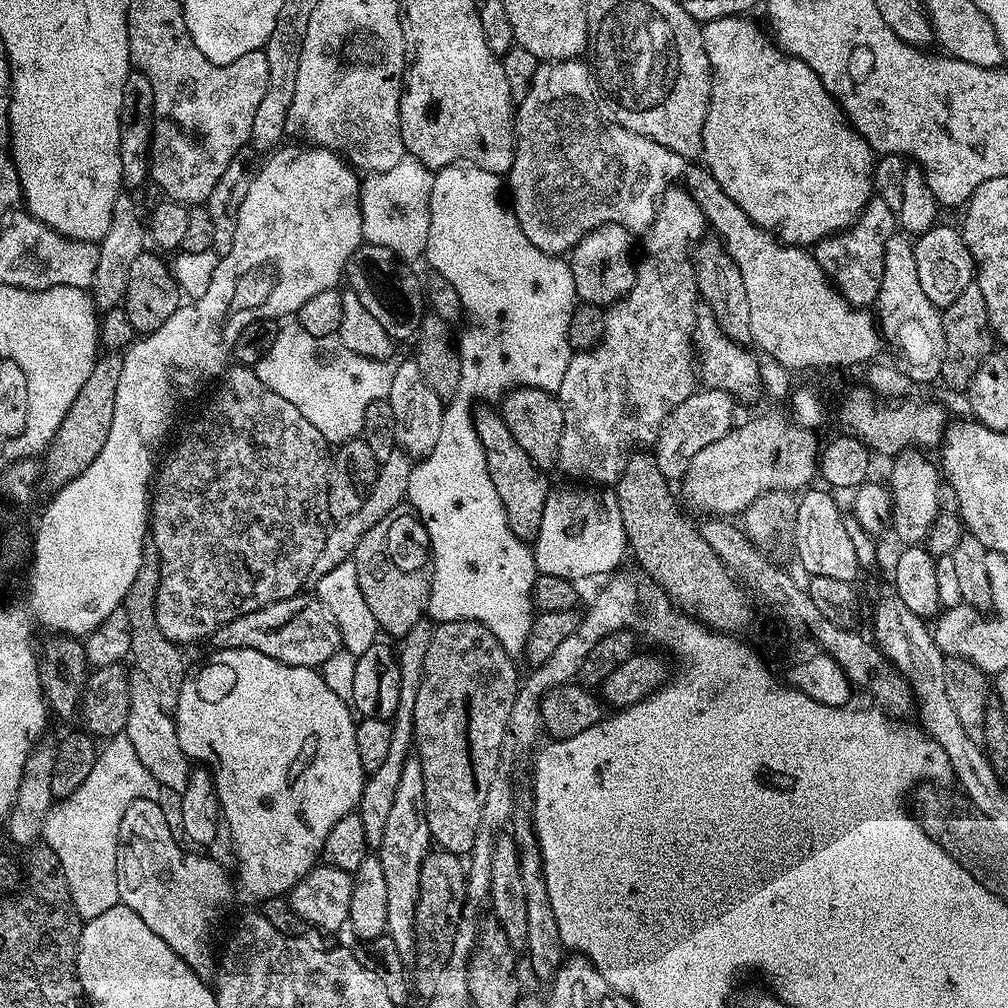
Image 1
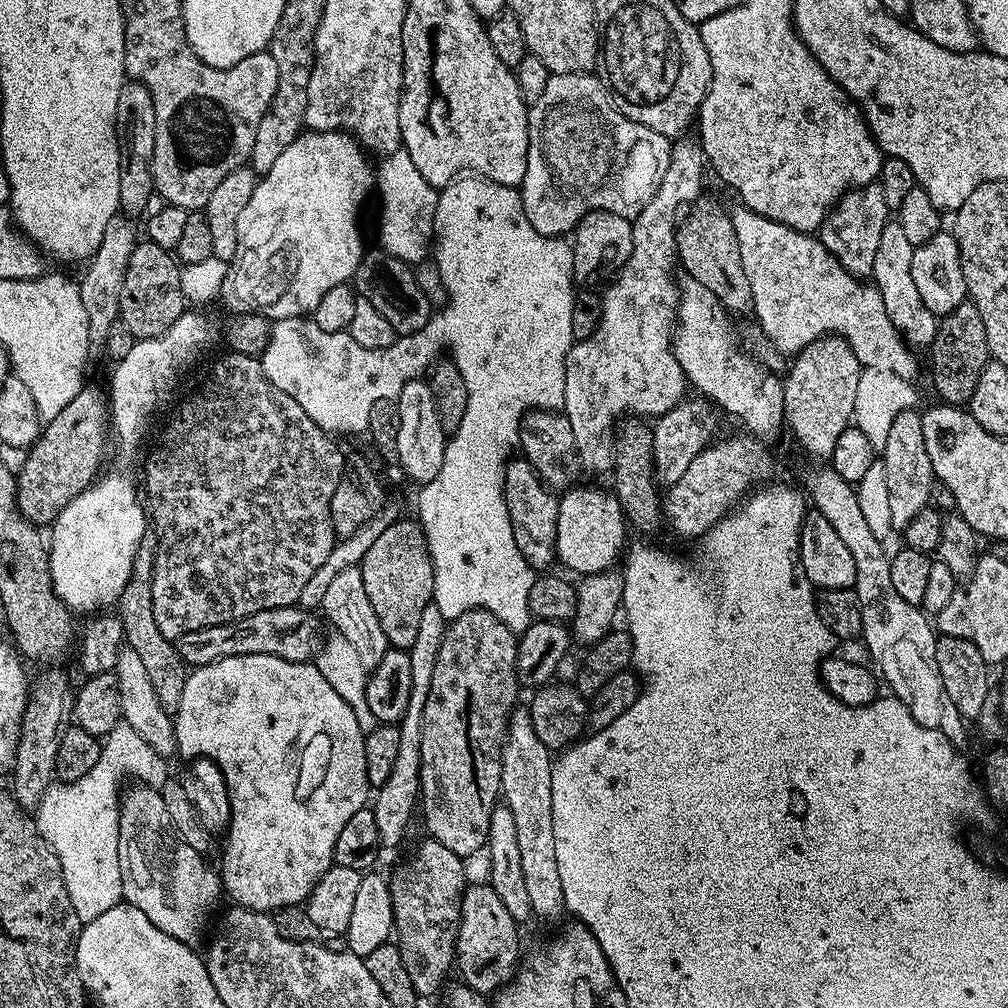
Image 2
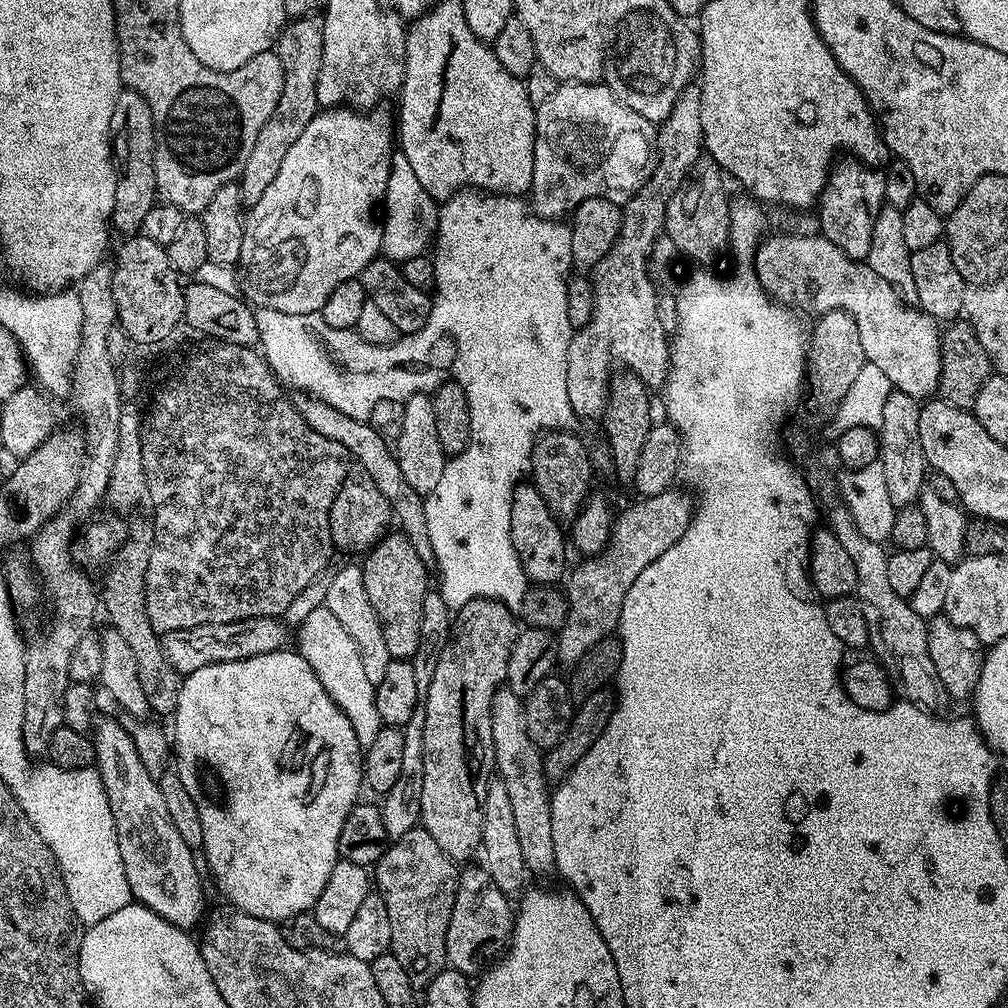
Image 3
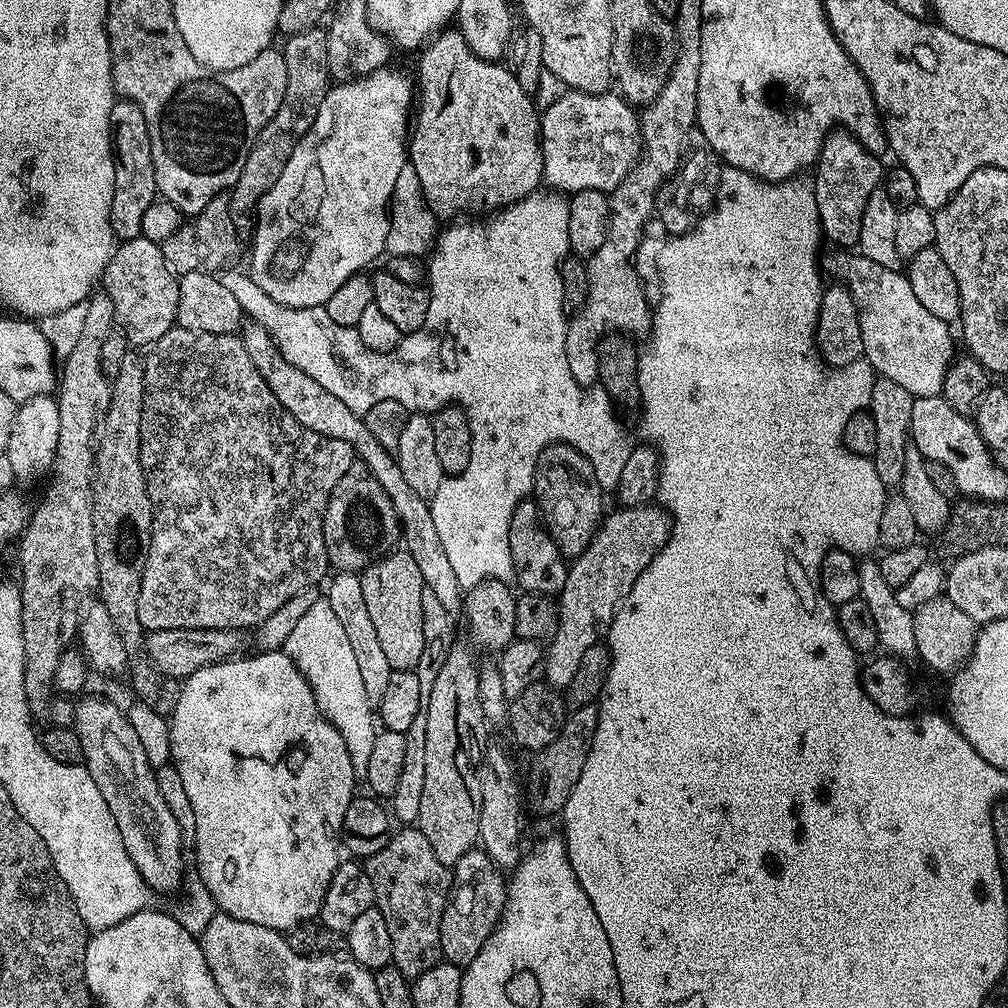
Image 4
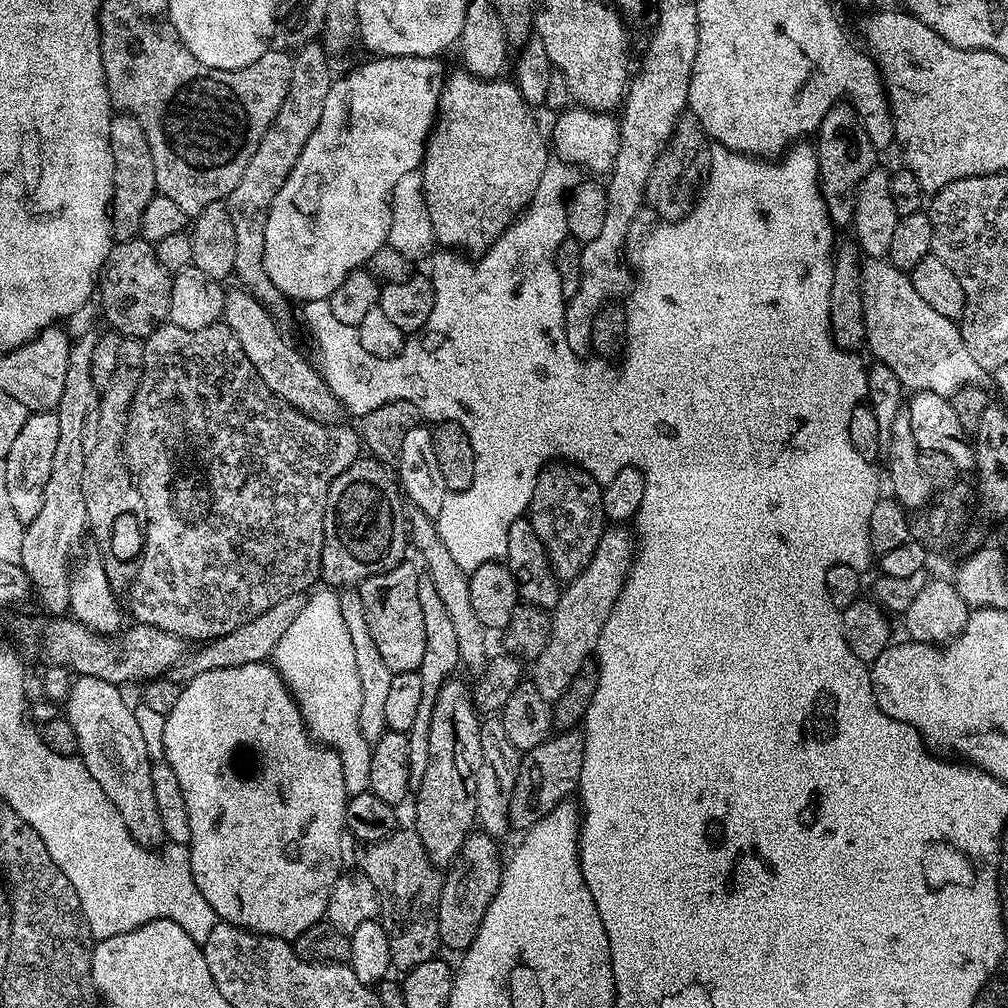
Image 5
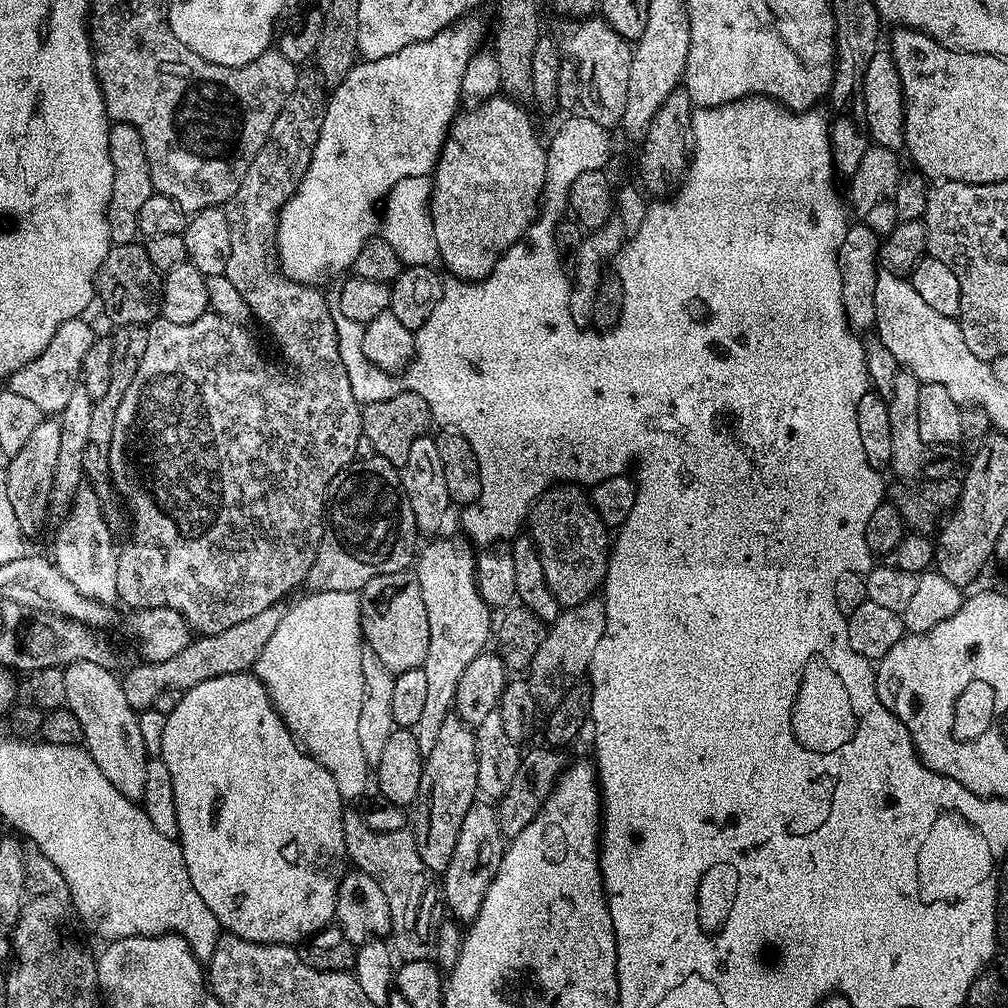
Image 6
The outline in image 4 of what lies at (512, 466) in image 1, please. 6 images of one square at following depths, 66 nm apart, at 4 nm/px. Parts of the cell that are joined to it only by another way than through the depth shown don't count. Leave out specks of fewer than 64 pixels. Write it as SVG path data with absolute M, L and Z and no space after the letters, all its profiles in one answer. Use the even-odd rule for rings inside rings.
M525 498L518 502L518 506L514 506L506 550L512 559L515 583L520 583L525 593L533 592L539 596L559 597L562 586L566 586L568 564L558 550L554 538L550 538L548 527L540 517L540 508L536 505L535 499Z

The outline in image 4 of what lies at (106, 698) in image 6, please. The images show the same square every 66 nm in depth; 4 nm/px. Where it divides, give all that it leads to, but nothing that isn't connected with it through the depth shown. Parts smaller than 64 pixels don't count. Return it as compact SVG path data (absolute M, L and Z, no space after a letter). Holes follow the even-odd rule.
M87 696L75 705L74 729L81 740L82 763L90 778L94 778L94 786L102 790L110 814L114 814L118 834L122 834L122 846L126 846L130 862L134 862L153 893L176 892L179 888L181 891L186 875L184 856L180 853L180 831L162 794L158 794L154 764L148 761L148 752L123 710L100 696Z

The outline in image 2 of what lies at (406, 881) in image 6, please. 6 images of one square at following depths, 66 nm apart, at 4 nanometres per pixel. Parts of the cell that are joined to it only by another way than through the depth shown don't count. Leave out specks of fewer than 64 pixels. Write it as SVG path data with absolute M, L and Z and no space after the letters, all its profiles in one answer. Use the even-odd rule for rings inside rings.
M431 838L424 841L412 852L412 857L390 876L393 898L393 922L395 924L395 946L402 954L402 963L406 965L406 974L417 990L445 987L444 979L448 971L453 971L456 958L456 932L459 930L462 898L466 887L464 880L465 861L454 850L446 850L442 842Z

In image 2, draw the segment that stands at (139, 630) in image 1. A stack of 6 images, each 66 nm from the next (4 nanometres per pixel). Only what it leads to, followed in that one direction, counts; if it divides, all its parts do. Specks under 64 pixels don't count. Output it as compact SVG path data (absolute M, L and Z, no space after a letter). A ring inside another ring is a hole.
M141 546L134 554L130 578L122 594L116 599L114 612L122 622L127 647L132 648L134 654L138 654L138 659L146 665L146 674L150 677L150 683L154 685L154 694L158 694L158 703L162 705L162 710L166 710L168 716L175 717L182 702L182 690L188 681L188 672L175 643L164 637L162 630L158 630L158 622L154 622L152 579L155 557L156 549L152 546Z

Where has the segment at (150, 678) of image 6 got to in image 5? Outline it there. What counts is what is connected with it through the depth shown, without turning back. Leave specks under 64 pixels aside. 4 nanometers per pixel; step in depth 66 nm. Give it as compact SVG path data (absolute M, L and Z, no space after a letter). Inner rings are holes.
M303 592L289 594L286 598L282 598L282 602L274 602L274 606L270 606L270 610L262 610L262 614L258 614L258 618L238 626L238 630L230 630L230 634L222 634L216 640L207 641L201 647L204 648L201 652L196 652L193 656L191 653L172 669L171 679L177 682L187 682L198 674L206 674L210 670L265 663L278 646L278 642L282 640L282 634L286 634L287 627L294 622L294 618L298 618L298 614L302 614L305 599L306 596Z

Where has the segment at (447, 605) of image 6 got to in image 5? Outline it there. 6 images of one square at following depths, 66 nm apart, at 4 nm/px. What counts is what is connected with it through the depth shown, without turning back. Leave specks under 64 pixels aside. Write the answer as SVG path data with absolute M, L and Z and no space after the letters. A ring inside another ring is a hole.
M428 578L420 581L420 601L422 602L422 618L426 622L426 654L422 654L420 677L422 678L422 702L418 706L418 715L414 726L408 731L410 746L410 785L418 786L422 782L422 774L426 774L426 762L430 750L430 718L434 714L434 706L442 686L453 675L452 672L460 664L457 635L454 634L450 614L442 604L438 591Z

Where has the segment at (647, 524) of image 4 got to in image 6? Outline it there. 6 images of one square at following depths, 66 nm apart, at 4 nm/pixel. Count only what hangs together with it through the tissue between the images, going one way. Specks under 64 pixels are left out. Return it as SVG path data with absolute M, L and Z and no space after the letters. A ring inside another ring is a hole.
M589 598L573 608L564 608L559 618L547 625L542 646L538 646L538 654L534 654L534 662L530 662L526 670L528 685L541 709L556 708L569 688L587 673L590 658L594 658L594 646L598 646L605 624L603 603Z

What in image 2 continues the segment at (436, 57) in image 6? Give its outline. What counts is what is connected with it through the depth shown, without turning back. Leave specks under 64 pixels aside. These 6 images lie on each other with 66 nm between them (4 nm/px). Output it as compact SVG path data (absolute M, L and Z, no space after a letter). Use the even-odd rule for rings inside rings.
M301 131L274 166L257 179L254 194L238 214L238 250L227 265L219 299L236 314L265 316L269 322L291 316L307 317L322 302L326 290L349 283L355 277L366 245L360 237L360 207L376 183L369 153L346 132Z

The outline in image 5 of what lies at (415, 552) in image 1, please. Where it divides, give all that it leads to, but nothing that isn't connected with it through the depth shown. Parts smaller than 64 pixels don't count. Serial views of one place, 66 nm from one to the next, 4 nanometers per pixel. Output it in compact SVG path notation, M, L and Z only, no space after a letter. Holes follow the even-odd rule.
M403 562L392 569L369 577L359 585L362 606L366 606L366 623L370 625L370 634L382 654L382 662L393 674L397 672L419 672L422 666L422 654L426 654L426 622L422 618L422 602L420 601L421 573L416 573L414 565Z

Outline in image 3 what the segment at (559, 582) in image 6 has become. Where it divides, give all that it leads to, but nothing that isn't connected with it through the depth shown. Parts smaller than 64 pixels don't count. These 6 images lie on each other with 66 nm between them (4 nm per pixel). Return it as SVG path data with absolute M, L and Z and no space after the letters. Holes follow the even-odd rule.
M548 430L532 448L530 480L542 494L548 509L557 517L575 517L589 499L592 488L592 460L588 448L572 430Z

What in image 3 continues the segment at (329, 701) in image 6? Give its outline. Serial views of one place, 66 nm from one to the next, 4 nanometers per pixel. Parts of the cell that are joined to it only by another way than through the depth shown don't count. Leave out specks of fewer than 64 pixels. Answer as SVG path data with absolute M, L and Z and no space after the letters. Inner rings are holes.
M325 607L314 610L310 618L303 620L298 626L298 632L300 656L306 658L306 662L310 662L310 670L314 670L318 682L322 682L322 686L326 688L326 694L340 707L342 714L350 718L350 726L361 749L368 748L382 725L376 705L376 685L370 682L370 678L366 678L362 658L358 658L358 646L354 646L350 634L346 634L338 618L334 618L334 614L330 614L330 610Z

